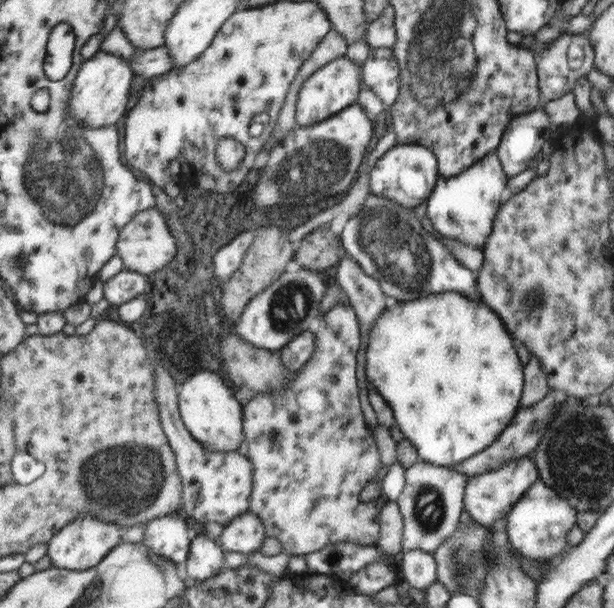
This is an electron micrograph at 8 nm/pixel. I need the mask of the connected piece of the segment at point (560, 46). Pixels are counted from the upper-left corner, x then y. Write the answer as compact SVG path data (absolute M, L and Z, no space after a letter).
M561 34L551 40L545 48L535 55L536 75L539 82L539 90L542 95L542 102L557 99L567 92L571 92L575 81L583 75L587 75L594 67L594 55L587 35Z

